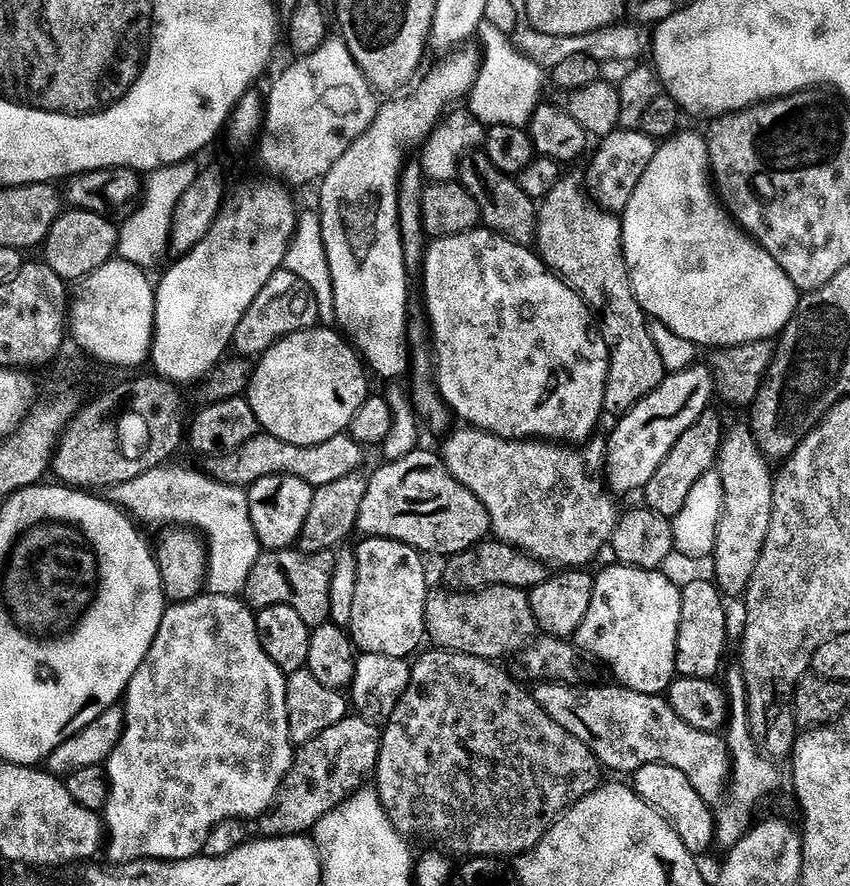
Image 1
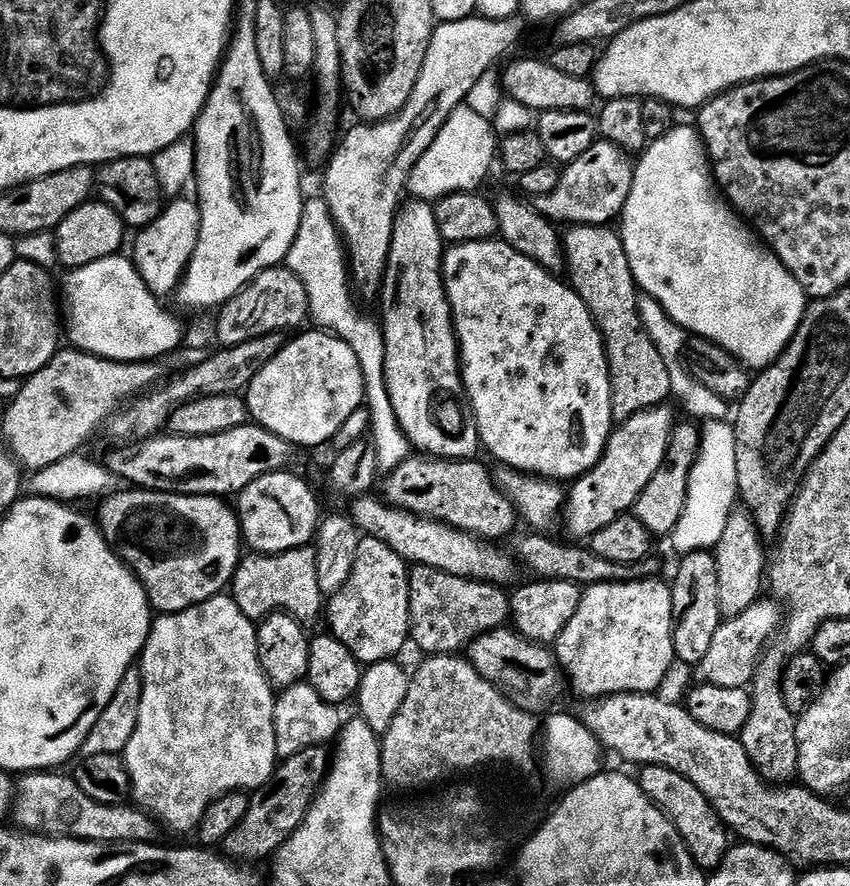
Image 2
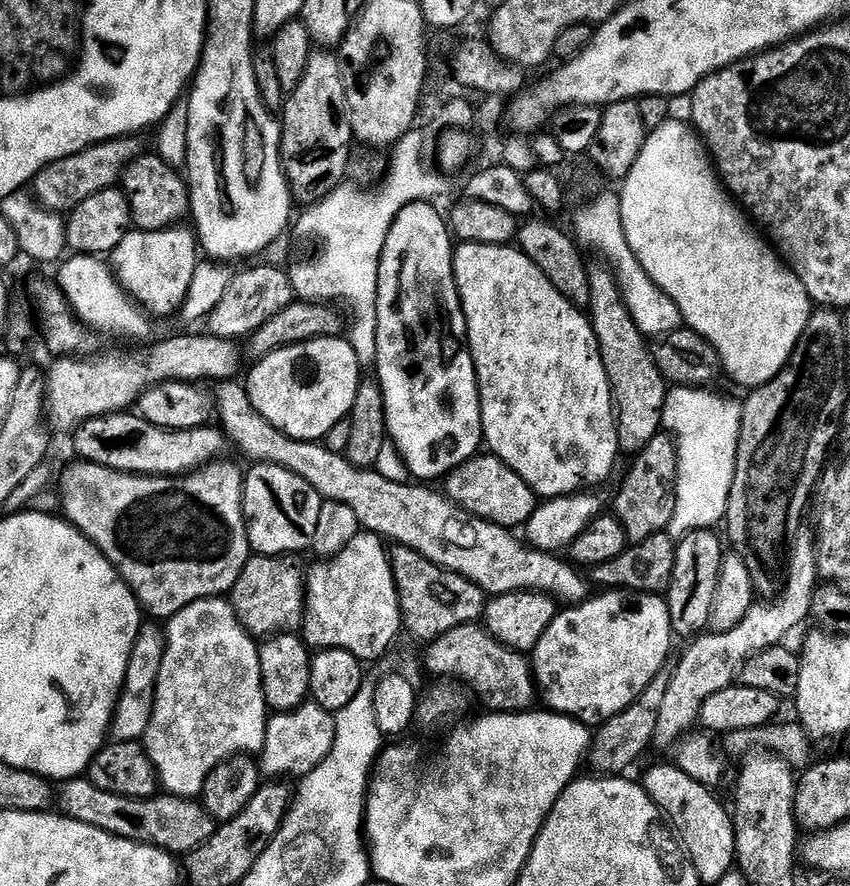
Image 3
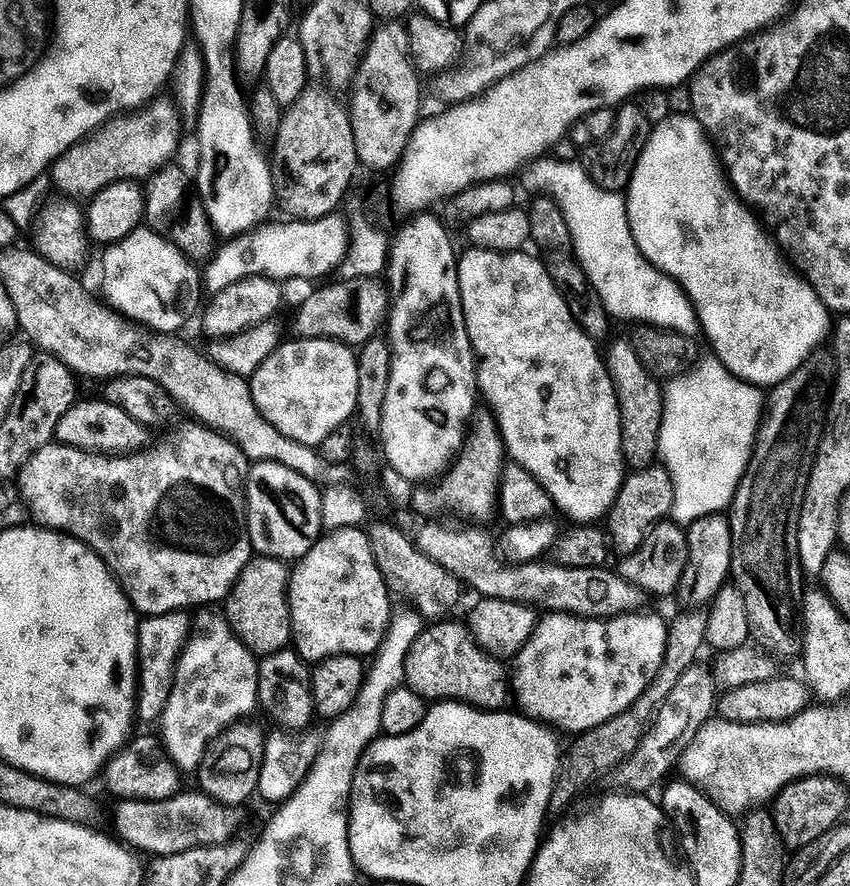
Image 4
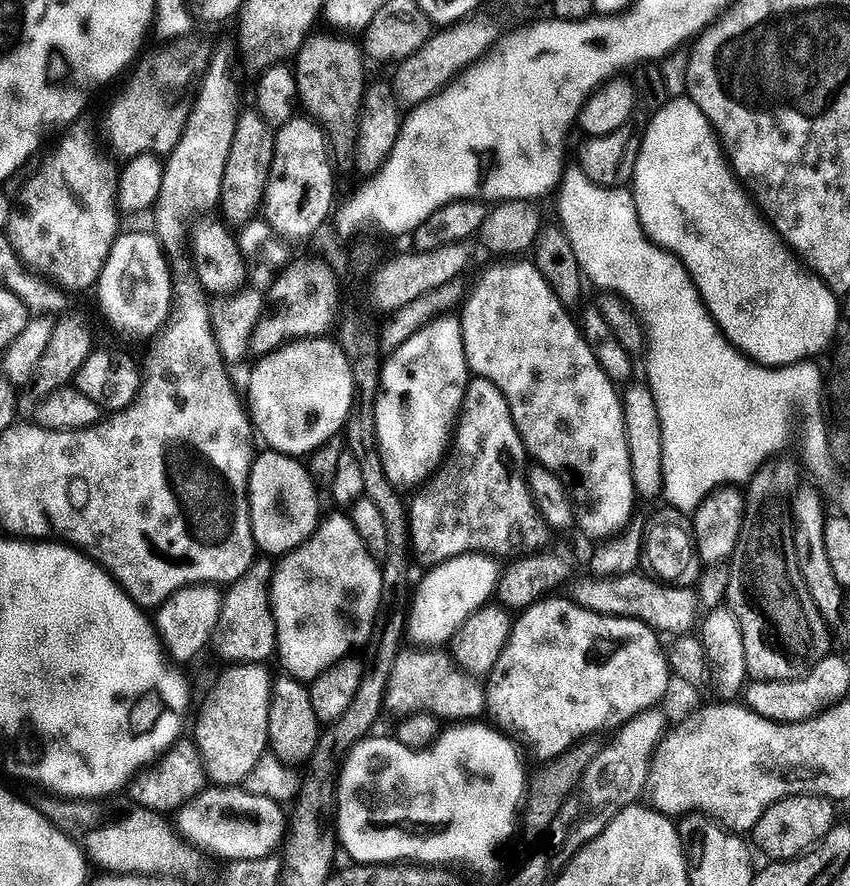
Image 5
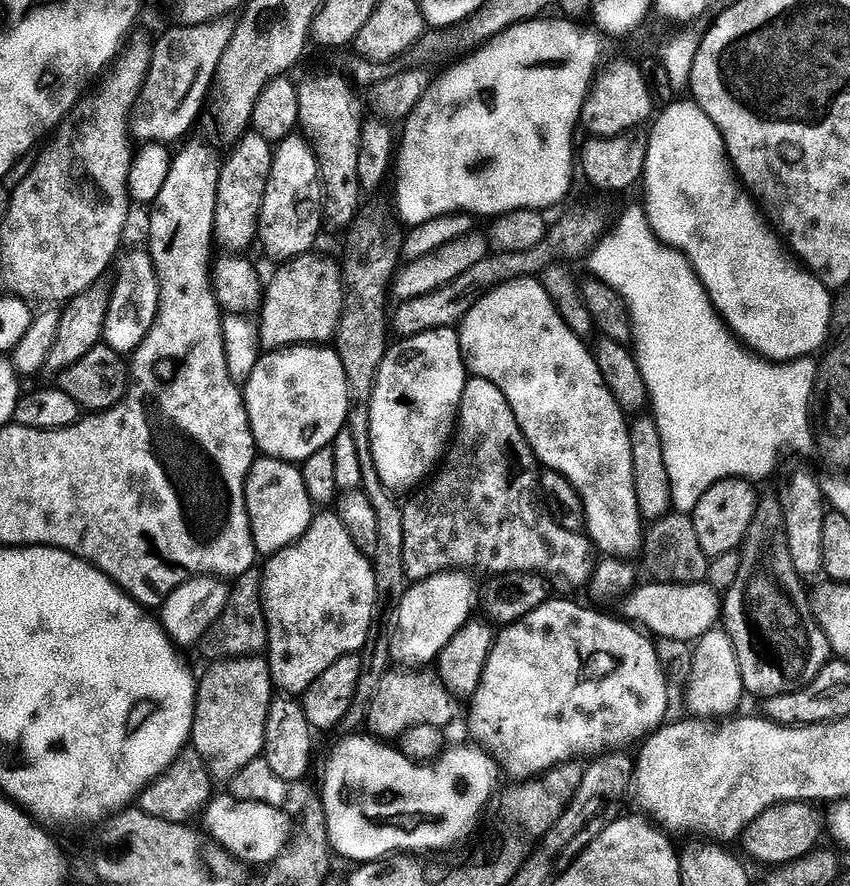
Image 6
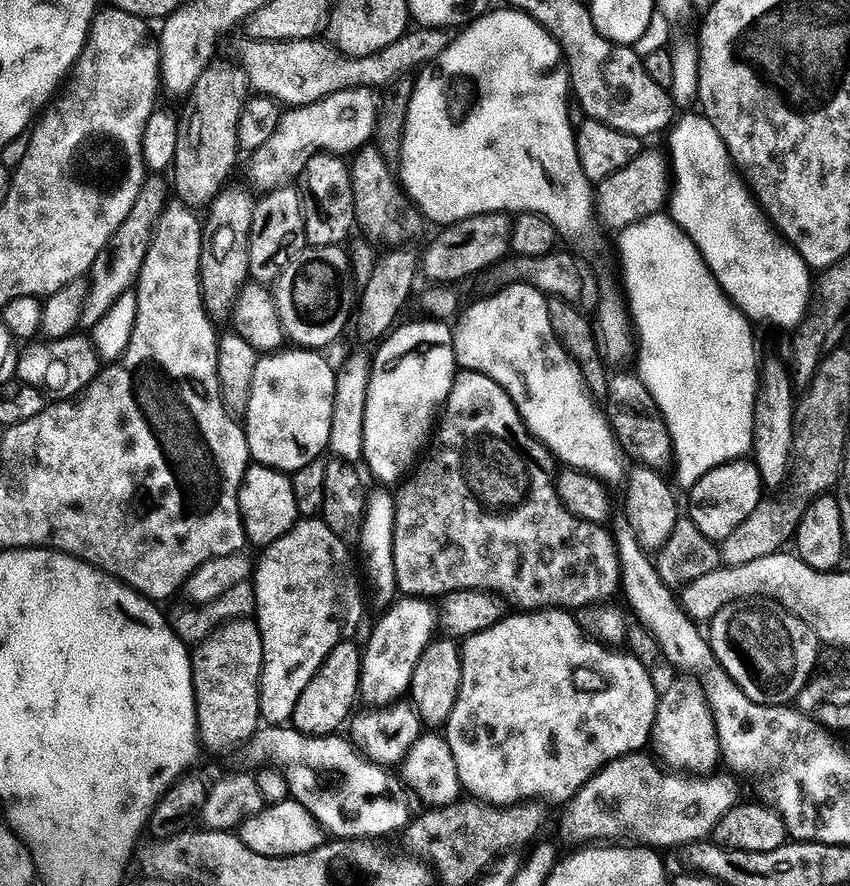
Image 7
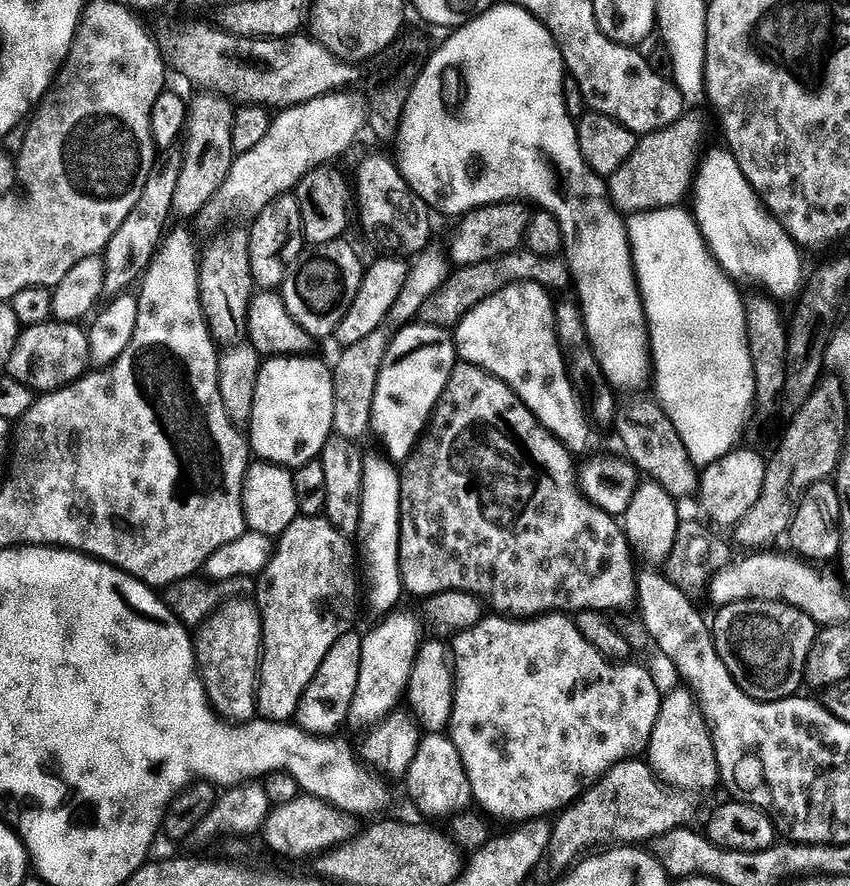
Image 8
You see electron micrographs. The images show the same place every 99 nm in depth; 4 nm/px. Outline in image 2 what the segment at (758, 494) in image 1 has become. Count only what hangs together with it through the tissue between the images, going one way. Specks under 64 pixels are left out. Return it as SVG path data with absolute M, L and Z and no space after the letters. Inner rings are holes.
M744 510L733 511L732 516L726 522L726 530L722 530L722 538L718 538L714 549L718 570L718 606L721 617L738 616L761 599L763 592L760 591L766 588L766 556L764 560L763 543L765 544L765 541L760 535L760 529L756 527L751 515Z

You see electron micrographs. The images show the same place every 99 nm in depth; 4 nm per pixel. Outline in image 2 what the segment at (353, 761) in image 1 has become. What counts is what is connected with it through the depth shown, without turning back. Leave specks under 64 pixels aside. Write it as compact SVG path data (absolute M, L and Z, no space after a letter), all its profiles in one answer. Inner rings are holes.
M324 746L303 748L277 767L266 785L265 796L247 805L246 818L242 818L242 822L224 840L222 852L225 857L236 862L248 862L244 860L264 860L267 856L276 856L283 844L302 826L310 806L324 787L330 767L328 750Z

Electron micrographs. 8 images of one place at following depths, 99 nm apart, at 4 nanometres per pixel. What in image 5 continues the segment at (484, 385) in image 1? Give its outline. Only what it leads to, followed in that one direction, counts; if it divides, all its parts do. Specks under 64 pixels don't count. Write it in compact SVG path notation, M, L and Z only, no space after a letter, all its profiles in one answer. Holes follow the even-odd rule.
M500 262L497 268L492 268L476 285L471 285L466 299L463 301L464 316L462 323L464 325L464 353L468 359L468 366L473 377L481 380L488 380L499 390L506 398L506 402L512 411L512 417L516 423L516 429L520 435L520 441L524 443L525 453L529 457L536 459L535 463L544 468L547 472L560 478L566 485L566 492L570 497L570 503L574 509L575 527L580 527L580 532L593 542L601 542L609 537L622 532L634 516L632 506L638 502L634 478L630 470L630 450L626 442L626 426L624 425L624 406L621 393L616 392L613 377L604 373L604 367L596 359L595 352L592 351L592 345L587 344L584 335L580 332L577 321L568 317L569 309L554 294L554 290L542 278L542 274L537 270L535 263L520 264L524 262Z

